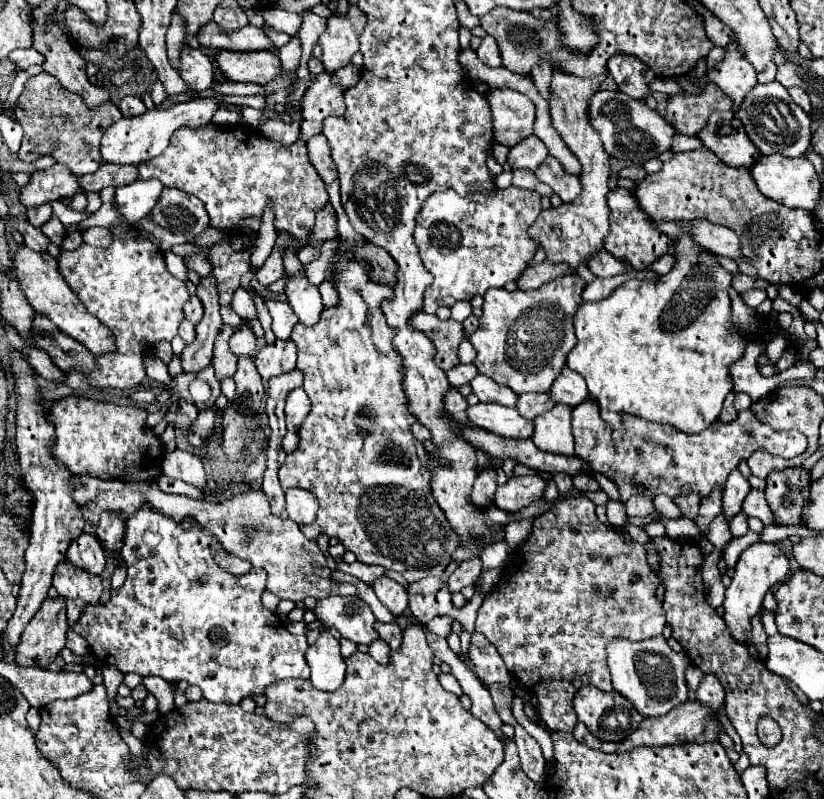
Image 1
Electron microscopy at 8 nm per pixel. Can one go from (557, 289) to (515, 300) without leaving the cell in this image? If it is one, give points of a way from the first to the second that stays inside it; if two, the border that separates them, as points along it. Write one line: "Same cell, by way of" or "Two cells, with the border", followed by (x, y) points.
Same cell, by way of (554, 295)

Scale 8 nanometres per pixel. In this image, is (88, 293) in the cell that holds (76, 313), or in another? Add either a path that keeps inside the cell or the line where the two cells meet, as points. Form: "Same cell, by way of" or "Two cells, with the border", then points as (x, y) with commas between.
Two cells, with the border (59, 267), (69, 287), (77, 293), (77, 297), (82, 301), (82, 304), (112, 332)

